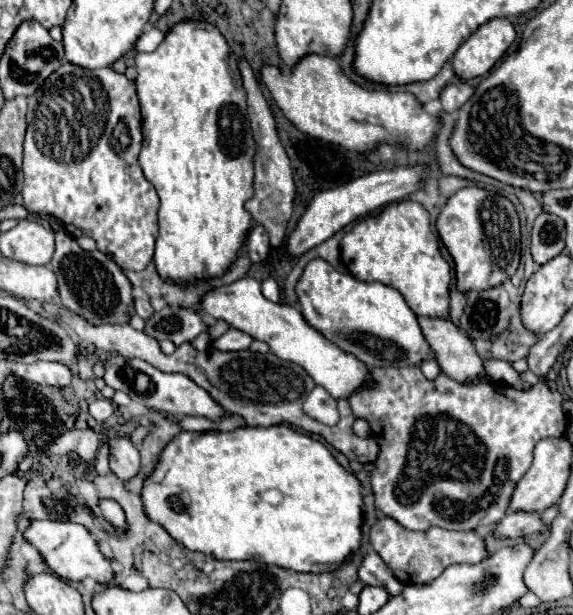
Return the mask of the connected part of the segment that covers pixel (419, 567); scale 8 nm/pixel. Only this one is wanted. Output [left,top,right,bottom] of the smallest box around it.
[371,518,487,584]

